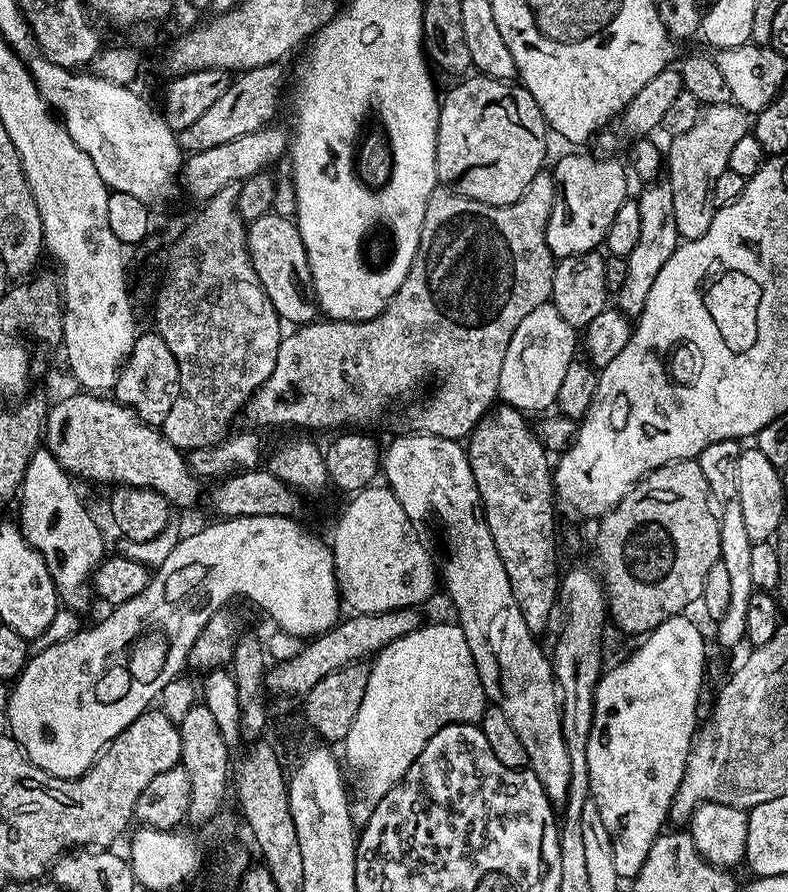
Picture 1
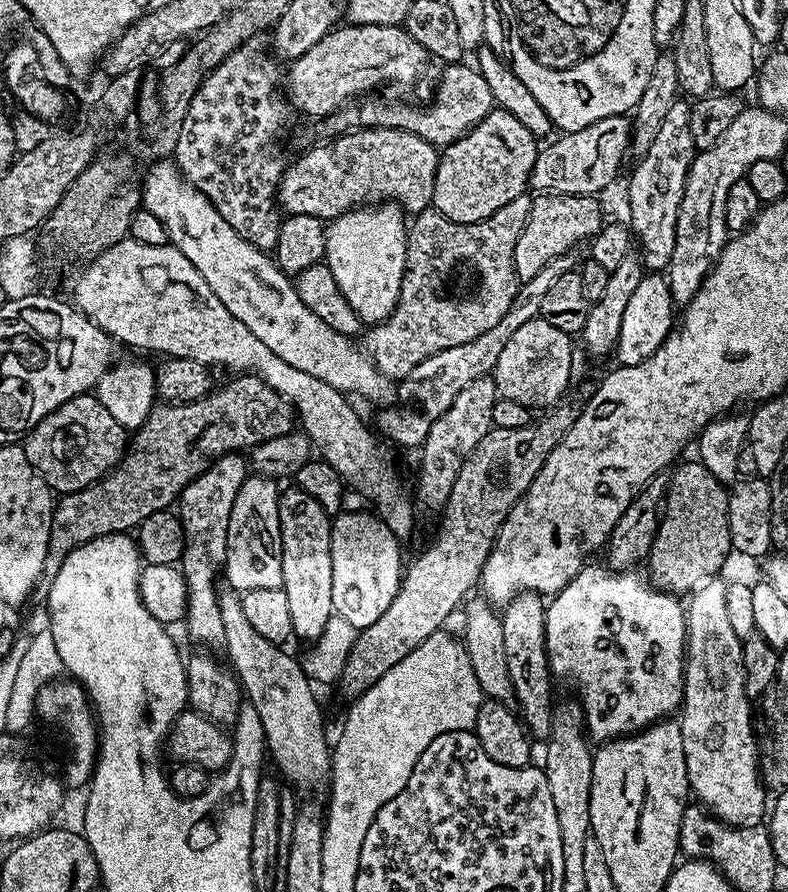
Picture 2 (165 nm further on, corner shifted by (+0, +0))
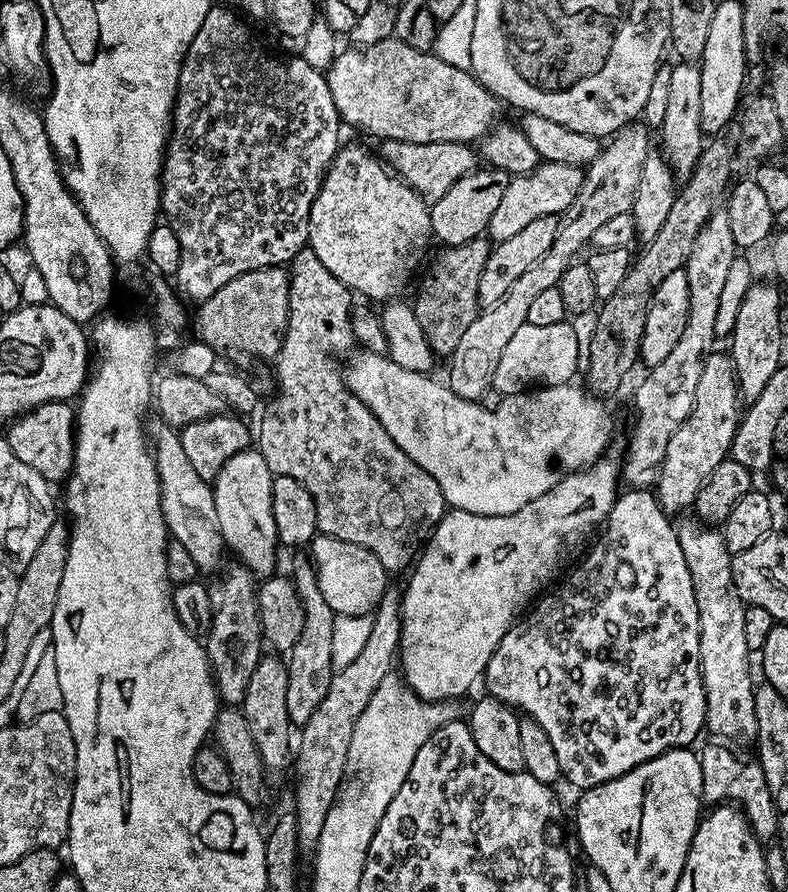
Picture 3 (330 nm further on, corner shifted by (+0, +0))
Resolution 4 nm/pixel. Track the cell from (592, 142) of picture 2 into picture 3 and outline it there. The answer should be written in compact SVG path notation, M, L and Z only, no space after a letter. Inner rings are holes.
M542 162L533 172L527 172L521 176L511 177L502 190L502 199L494 209L494 215L488 223L487 239L499 242L506 238L514 238L514 234L522 229L534 218L543 216L559 217L574 202L578 190L584 181L585 169L579 164L567 164L566 162Z

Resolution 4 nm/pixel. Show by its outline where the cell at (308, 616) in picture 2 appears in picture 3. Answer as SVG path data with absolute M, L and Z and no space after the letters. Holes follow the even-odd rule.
M304 558L293 566L290 571L292 585L298 590L298 598L302 602L304 621L302 622L302 634L298 634L298 642L286 654L288 666L288 681L286 682L286 714L293 726L303 726L310 722L310 714L318 710L326 690L330 690L333 668L334 622L337 616L334 610L330 610L326 597L318 586L316 566L311 559Z

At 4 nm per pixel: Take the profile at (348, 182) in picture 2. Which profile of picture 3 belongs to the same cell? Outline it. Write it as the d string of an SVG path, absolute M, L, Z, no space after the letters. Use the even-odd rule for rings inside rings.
M385 140L379 146L380 160L429 205L438 202L438 198L442 198L442 194L446 194L446 190L450 190L450 186L454 186L458 178L476 171L478 167L478 152L471 143Z

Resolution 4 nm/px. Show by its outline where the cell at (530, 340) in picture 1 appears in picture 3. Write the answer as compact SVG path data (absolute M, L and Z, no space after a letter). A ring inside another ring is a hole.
M565 322L554 326L530 326L523 324L510 338L502 358L498 358L498 370L494 370L492 387L498 389L502 396L513 396L519 392L526 392L534 388L549 388L559 384L569 383L576 372L576 367L581 367L578 358L578 337L575 336L571 323Z

